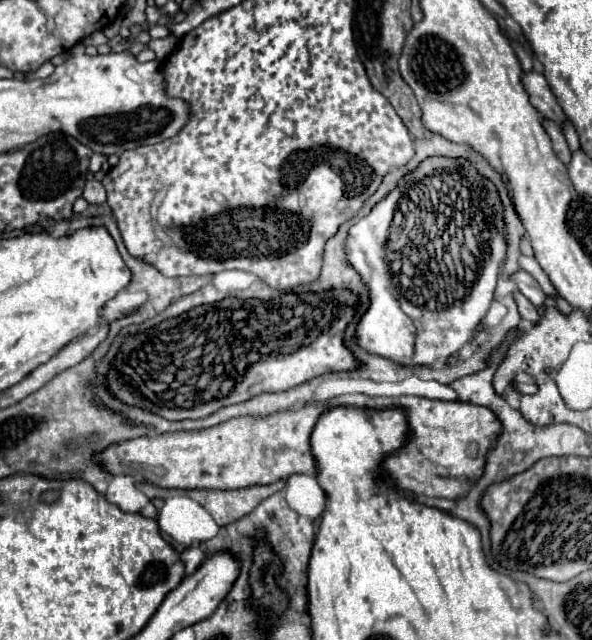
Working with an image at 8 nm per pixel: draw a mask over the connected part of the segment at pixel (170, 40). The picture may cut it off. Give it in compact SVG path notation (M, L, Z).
M169 35L169 37L165 37L165 39L151 39L151 41L147 43L147 49L155 51L155 59L157 59L157 61L163 61L175 47L177 47L177 39L175 39L173 35Z

